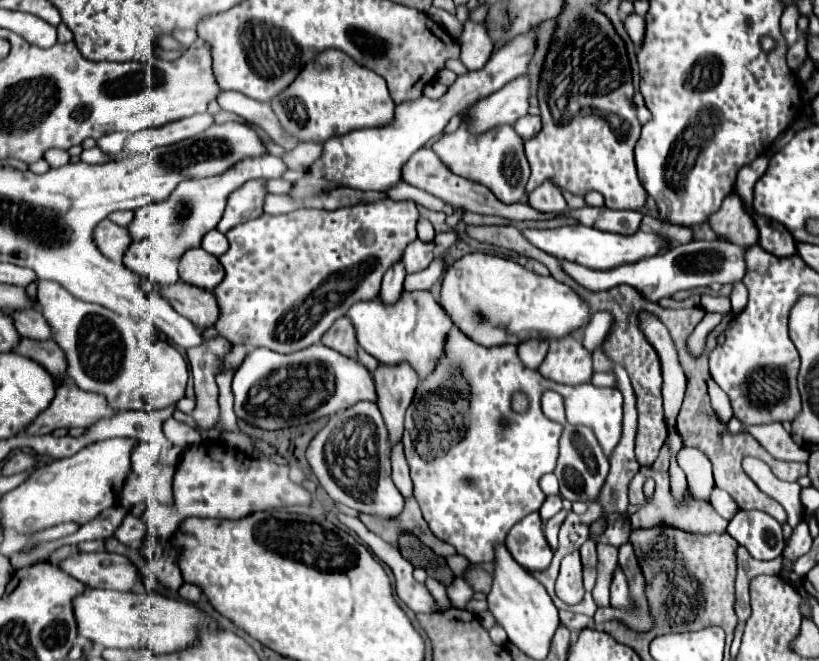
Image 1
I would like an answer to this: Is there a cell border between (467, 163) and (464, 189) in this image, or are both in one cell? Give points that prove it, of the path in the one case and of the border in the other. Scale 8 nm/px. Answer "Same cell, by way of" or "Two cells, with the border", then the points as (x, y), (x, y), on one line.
Two cells, with the border (430, 145), (440, 156), (440, 159), (455, 174), (464, 176), (469, 180), (479, 181), (479, 184), (489, 188), (501, 202), (511, 205), (522, 201)

